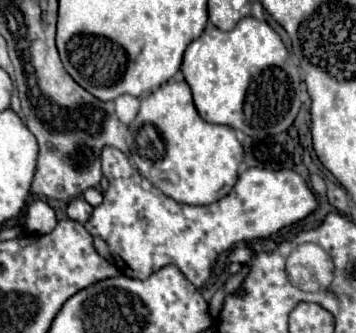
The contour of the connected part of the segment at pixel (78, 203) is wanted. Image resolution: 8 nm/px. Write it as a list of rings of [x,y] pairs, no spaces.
[[[74,198],[70,204],[68,204],[68,216],[80,224],[84,224],[92,214],[92,206],[82,200],[82,198]]]

